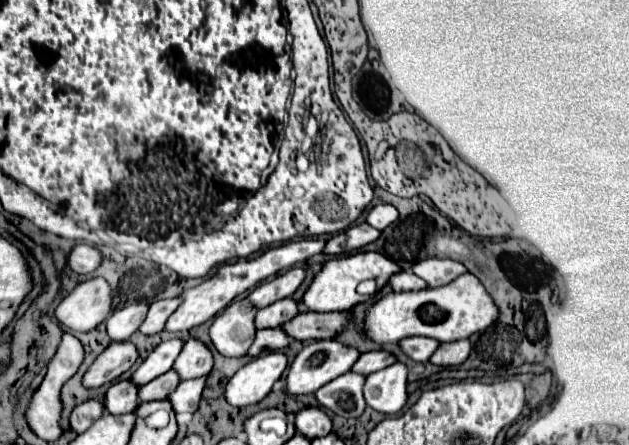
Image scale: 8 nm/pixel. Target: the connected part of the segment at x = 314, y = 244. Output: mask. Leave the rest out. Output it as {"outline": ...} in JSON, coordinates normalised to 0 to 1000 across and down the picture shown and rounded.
{"outline":[[[479,535],[479,539],[466,539],[466,544],[456,544],[444,557],[431,557],[424,562],[421,571],[415,571],[412,580],[399,580],[399,584],[377,584],[374,593],[355,593],[348,598],[348,607],[342,616],[335,616],[335,625],[323,629],[320,638],[307,643],[307,647],[297,647],[285,670],[288,670],[288,683],[281,688],[281,697],[266,715],[262,724],[262,742],[266,746],[294,746],[294,742],[304,742],[323,724],[329,724],[332,715],[339,715],[345,701],[351,701],[355,688],[361,688],[374,665],[386,661],[390,652],[402,647],[409,634],[428,625],[428,620],[437,620],[440,611],[447,607],[456,607],[456,602],[466,602],[479,589],[485,589],[488,580],[494,580],[498,571],[507,571],[514,562],[514,548],[517,539],[514,535]]]}

